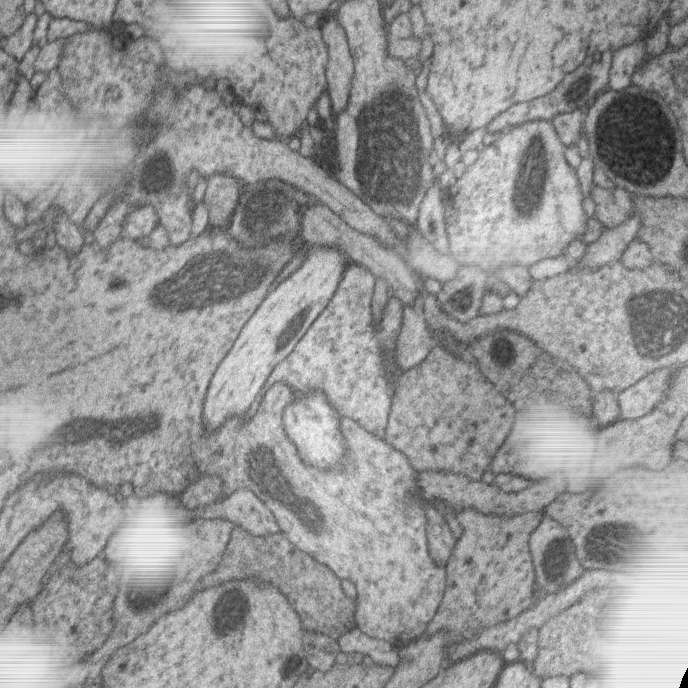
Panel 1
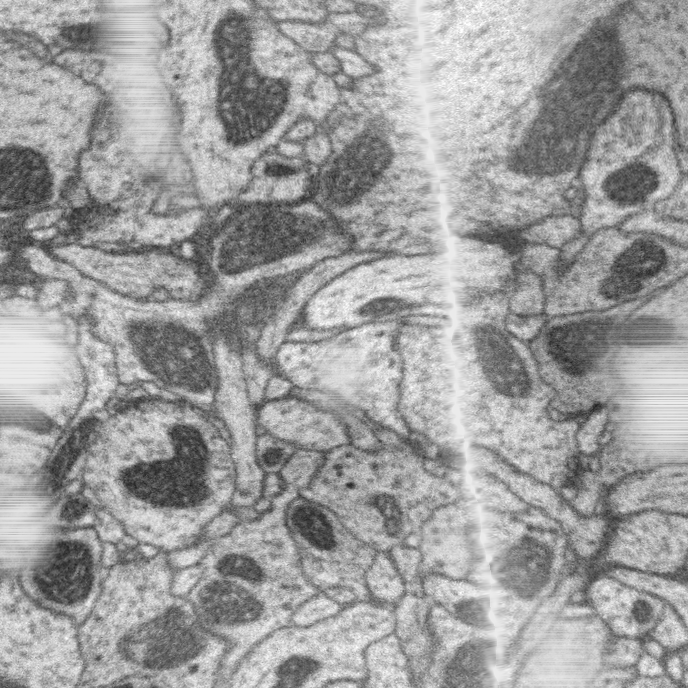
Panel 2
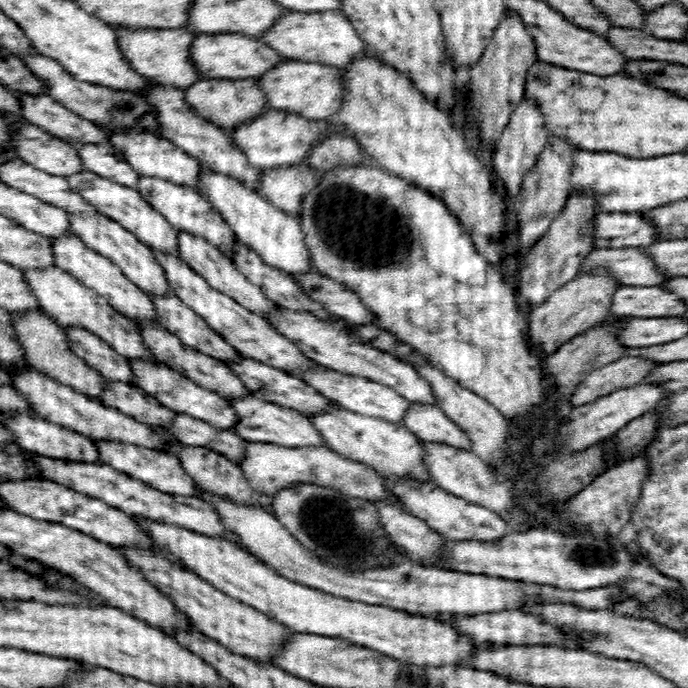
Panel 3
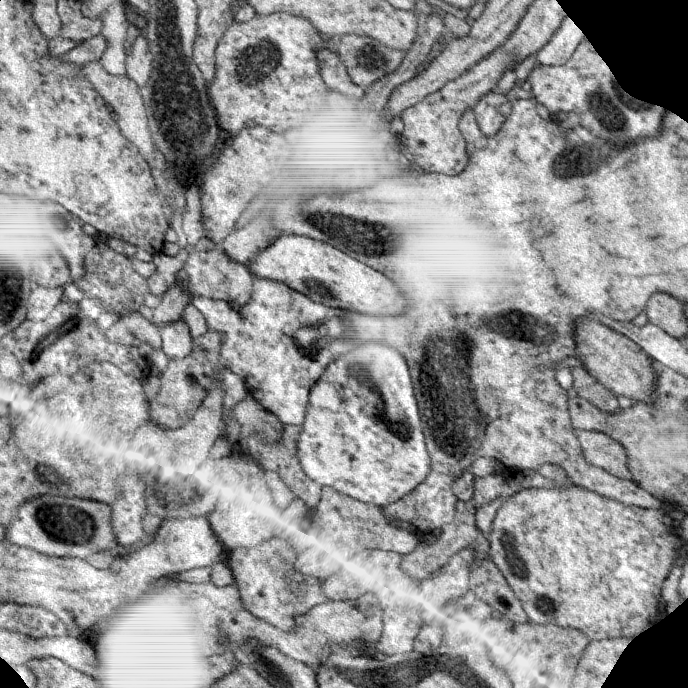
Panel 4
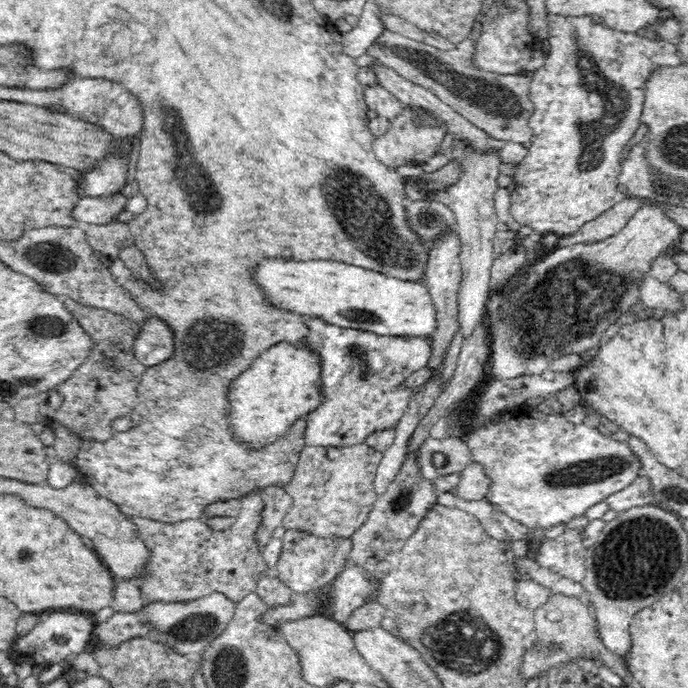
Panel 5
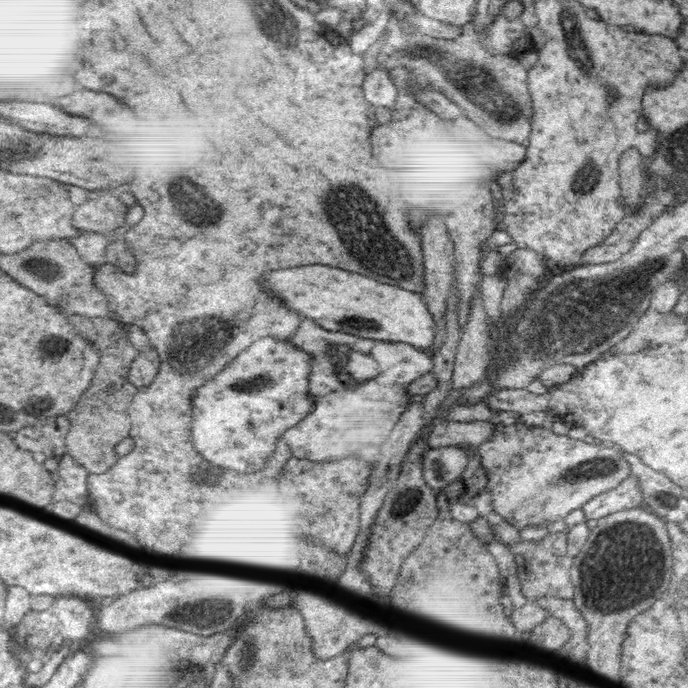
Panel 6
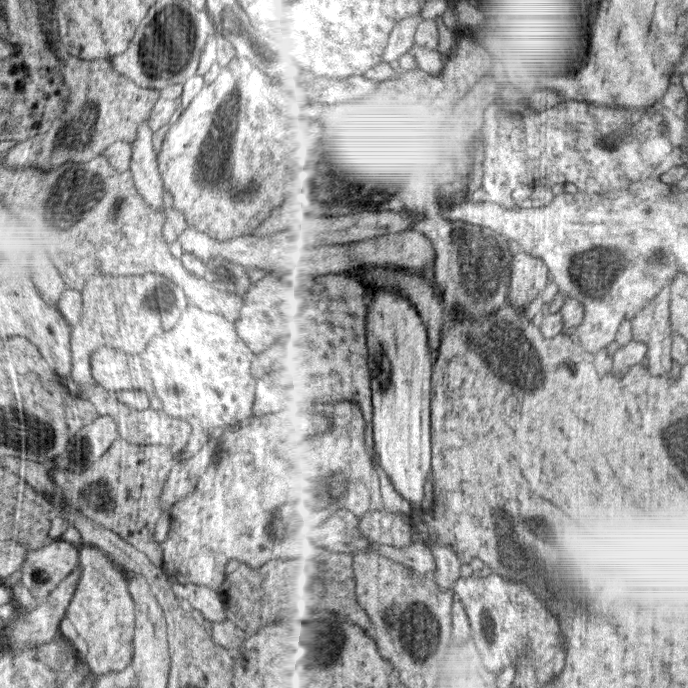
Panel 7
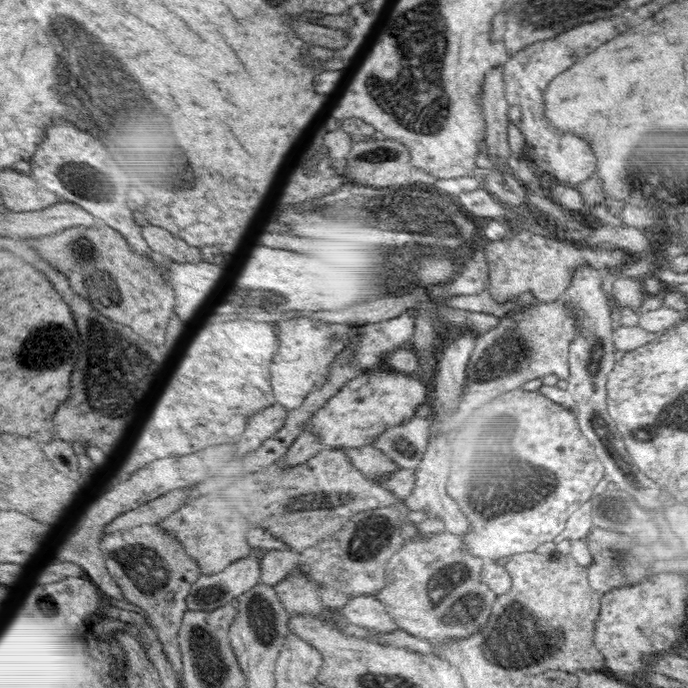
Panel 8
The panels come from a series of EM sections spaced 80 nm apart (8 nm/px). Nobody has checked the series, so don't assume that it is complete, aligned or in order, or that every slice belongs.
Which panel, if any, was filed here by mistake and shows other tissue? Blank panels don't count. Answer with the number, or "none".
3

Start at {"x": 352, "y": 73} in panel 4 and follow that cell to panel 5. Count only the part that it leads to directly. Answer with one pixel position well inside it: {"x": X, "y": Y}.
{"x": 497, "y": 105}

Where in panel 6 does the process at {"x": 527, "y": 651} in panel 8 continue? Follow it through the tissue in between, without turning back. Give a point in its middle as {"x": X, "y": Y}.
{"x": 549, "y": 636}

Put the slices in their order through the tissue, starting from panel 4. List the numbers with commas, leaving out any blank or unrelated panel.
4, 6, 5, 1, 7, 2, 8

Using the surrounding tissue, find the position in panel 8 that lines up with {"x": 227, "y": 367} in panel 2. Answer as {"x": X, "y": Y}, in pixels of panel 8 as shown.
{"x": 463, "y": 347}

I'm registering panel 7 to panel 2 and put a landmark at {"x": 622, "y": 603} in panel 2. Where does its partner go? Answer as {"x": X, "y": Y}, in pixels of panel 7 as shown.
{"x": 54, "y": 563}

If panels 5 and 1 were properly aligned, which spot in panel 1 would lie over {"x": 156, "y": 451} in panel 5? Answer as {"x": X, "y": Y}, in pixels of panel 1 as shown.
{"x": 375, "y": 569}

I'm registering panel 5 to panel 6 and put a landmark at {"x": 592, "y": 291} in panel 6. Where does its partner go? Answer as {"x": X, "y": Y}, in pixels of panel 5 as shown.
{"x": 596, "y": 261}

